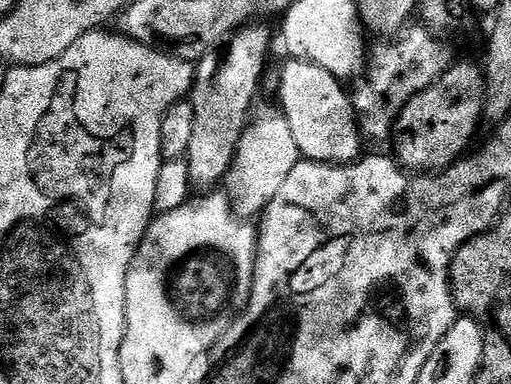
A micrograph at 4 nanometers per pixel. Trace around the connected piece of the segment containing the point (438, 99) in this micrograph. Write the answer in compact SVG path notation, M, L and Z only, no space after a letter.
M461 62L450 66L442 78L416 94L405 105L397 118L396 127L391 135L391 143L397 151L395 157L410 172L440 172L448 170L466 153L469 141L477 134L477 125L482 125L485 112L485 75L482 67L473 62Z

